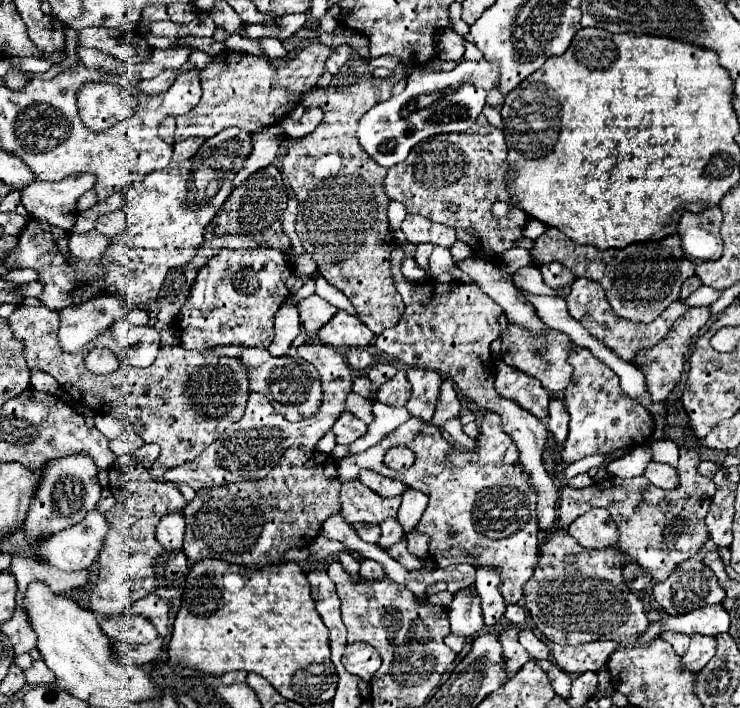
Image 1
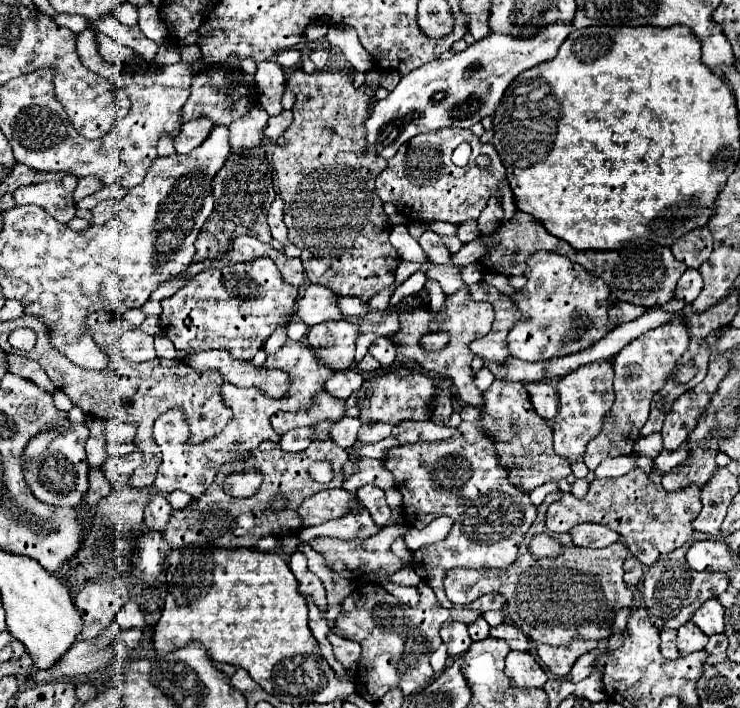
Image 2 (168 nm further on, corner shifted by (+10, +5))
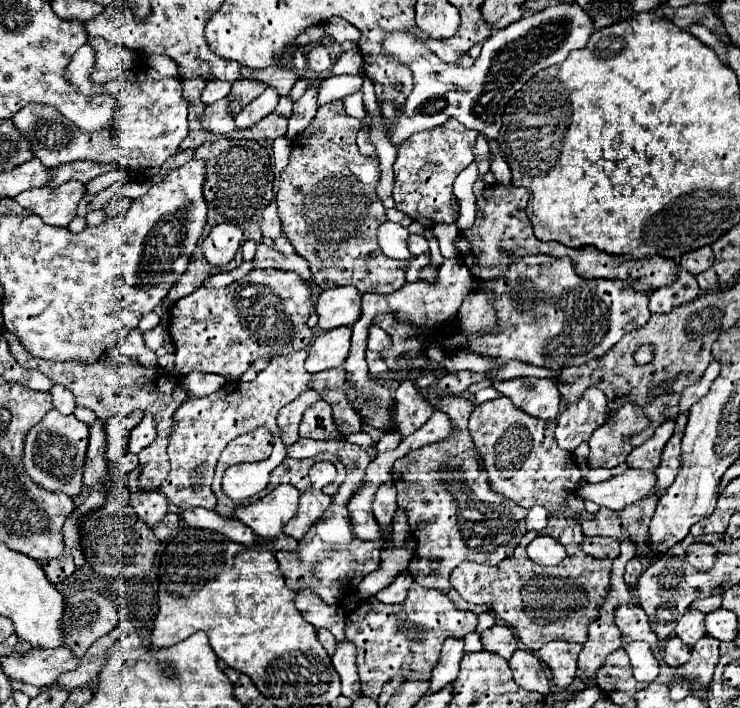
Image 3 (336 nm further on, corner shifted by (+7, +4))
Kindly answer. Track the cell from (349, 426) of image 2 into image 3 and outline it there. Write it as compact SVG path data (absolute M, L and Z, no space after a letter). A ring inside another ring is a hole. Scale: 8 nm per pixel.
M359 432L359 434L353 434L353 436L347 436L347 442L351 442L351 444L357 444L357 446L361 446L361 448L373 448L373 438L369 436L369 434L365 434L365 432Z

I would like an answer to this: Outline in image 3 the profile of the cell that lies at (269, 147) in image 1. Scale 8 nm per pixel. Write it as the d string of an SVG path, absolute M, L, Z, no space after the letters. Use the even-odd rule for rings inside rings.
M267 86L267 90L257 96L255 100L251 100L237 116L235 116L235 122L237 122L237 128L249 128L253 124L257 124L261 118L265 118L267 114L271 114L275 110L279 102L279 92L273 88L273 86Z

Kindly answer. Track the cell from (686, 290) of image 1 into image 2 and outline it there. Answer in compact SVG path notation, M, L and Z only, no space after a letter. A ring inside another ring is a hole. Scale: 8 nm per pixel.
M686 269L684 275L678 279L674 295L676 295L676 299L690 305L698 297L698 293L702 291L702 285L704 283L702 283L702 277L700 277L698 269Z

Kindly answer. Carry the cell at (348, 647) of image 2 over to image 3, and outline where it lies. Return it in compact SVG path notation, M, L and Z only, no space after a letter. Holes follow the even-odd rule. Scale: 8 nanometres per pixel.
M317 630L317 640L321 642L321 646L327 650L327 654L329 656L333 656L335 654L335 648L337 648L337 642L335 642L335 638L333 638L333 634L329 632L329 630Z

